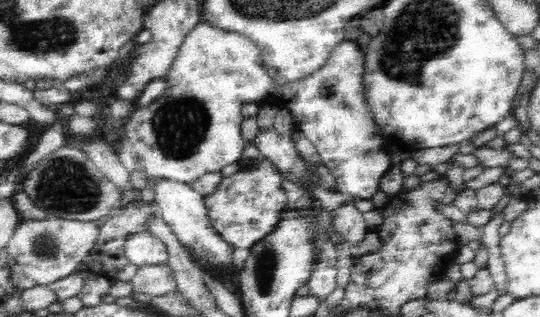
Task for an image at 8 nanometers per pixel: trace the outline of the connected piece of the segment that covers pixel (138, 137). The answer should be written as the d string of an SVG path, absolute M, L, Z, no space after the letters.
M201 20L182 41L177 58L166 70L163 79L170 88L148 106L132 111L123 123L122 142L136 155L143 171L151 177L165 177L171 181L190 184L206 173L220 172L225 165L239 162L243 151L250 143L241 134L244 103L259 106L269 103L291 110L297 129L316 147L320 158L335 176L336 189L347 197L369 199L380 191L379 183L385 171L395 161L391 152L384 147L384 138L379 133L377 122L369 111L363 83L365 55L355 40L345 40L337 45L328 61L311 75L297 79L287 85L276 85L275 78L267 74L267 67L260 57L260 50L247 37L235 32L225 32Z

